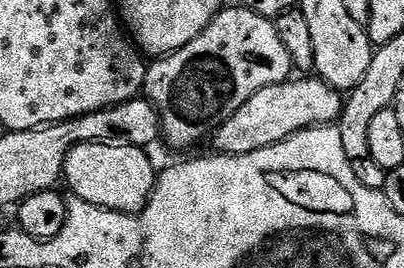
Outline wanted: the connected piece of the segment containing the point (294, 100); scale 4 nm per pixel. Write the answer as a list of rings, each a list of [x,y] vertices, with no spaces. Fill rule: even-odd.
[[[296,77],[283,83],[259,89],[211,136],[216,150],[223,155],[246,155],[264,147],[275,145],[287,137],[308,127],[327,127],[336,124],[341,118],[343,106],[342,92],[337,91],[320,77]],[[313,78],[313,79],[309,79]]]

